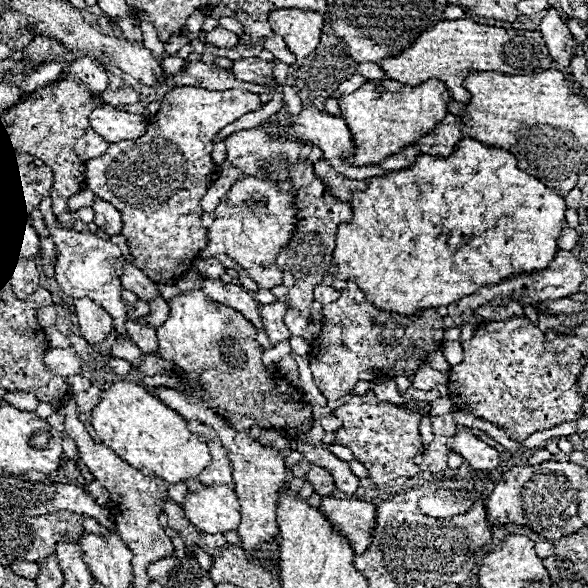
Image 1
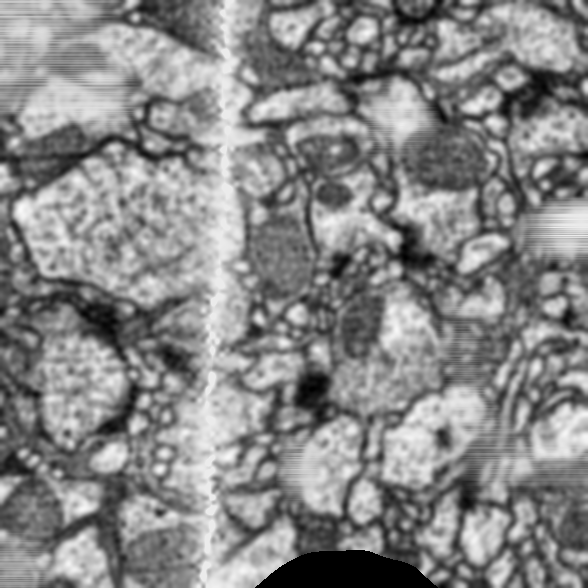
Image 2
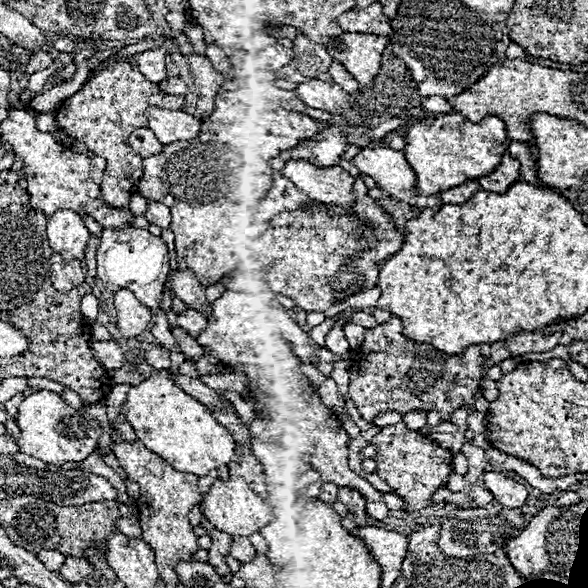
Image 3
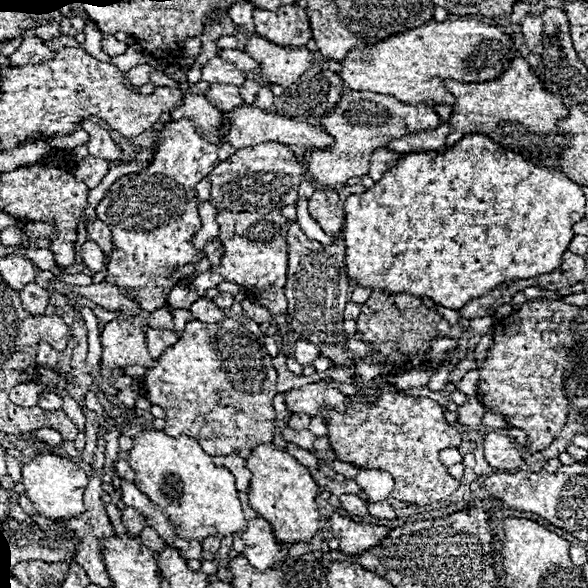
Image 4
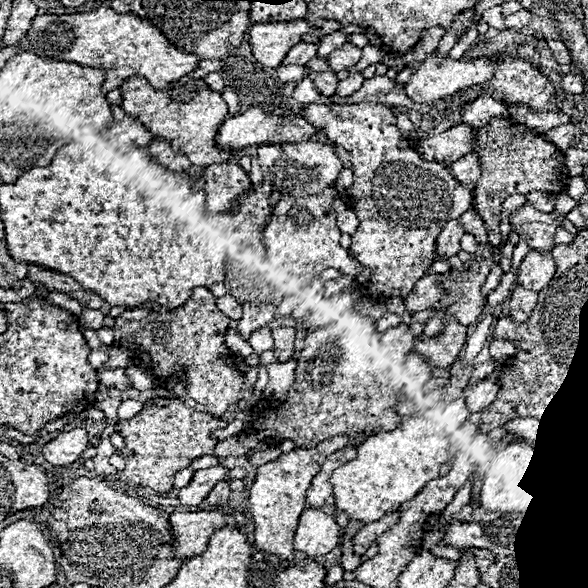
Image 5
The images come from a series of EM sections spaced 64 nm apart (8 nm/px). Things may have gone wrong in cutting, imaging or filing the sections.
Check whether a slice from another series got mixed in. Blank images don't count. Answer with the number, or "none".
none

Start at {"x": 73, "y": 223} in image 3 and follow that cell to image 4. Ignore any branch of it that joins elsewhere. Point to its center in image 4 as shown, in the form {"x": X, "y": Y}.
{"x": 18, "y": 272}

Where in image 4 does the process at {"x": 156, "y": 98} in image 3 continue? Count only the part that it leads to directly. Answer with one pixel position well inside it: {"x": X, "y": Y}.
{"x": 46, "y": 192}

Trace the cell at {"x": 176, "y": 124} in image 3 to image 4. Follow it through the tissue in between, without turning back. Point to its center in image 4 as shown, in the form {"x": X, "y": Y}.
{"x": 100, "y": 144}

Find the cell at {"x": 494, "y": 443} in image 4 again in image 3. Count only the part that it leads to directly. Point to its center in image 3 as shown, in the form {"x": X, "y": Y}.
{"x": 508, "y": 494}

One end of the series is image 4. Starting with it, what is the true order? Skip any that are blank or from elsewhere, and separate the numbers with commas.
4, 2, 5, 1, 3

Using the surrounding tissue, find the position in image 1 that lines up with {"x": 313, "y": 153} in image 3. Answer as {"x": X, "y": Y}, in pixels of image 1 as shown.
{"x": 260, "y": 130}

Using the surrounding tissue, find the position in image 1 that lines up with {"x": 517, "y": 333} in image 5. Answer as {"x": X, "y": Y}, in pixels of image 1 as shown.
{"x": 26, "y": 299}

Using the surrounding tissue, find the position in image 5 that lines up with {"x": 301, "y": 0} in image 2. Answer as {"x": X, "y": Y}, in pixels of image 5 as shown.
{"x": 285, "y": 20}

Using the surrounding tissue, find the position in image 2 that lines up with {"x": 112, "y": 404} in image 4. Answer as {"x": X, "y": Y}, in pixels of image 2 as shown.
{"x": 496, "y": 355}

